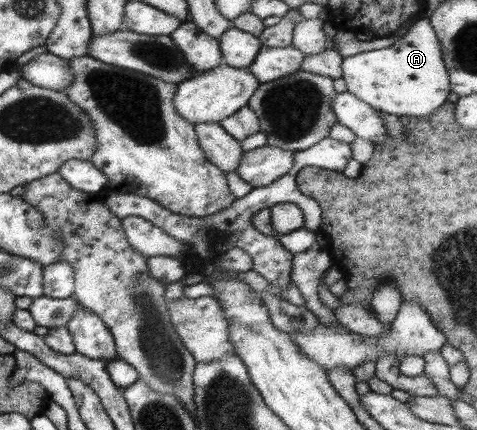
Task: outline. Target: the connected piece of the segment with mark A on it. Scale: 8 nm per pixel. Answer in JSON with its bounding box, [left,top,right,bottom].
[342,16,449,116]

